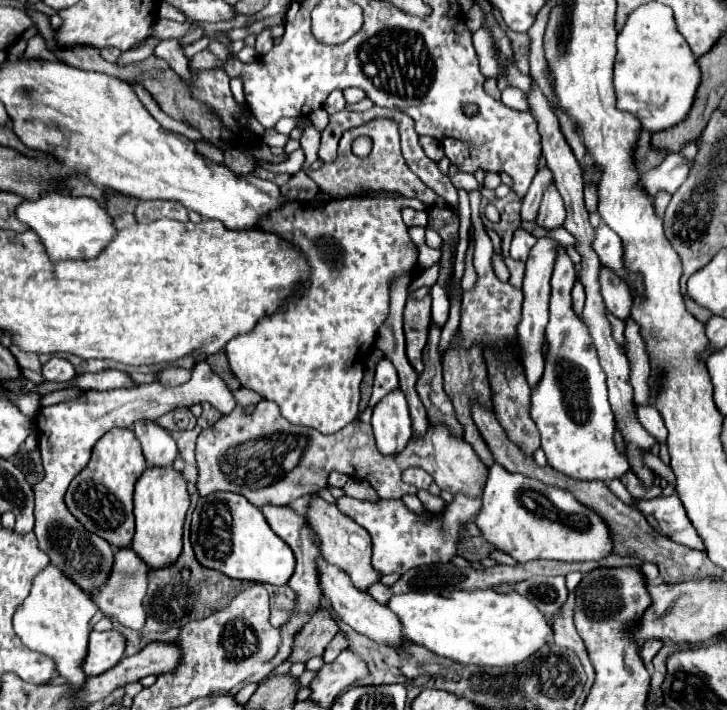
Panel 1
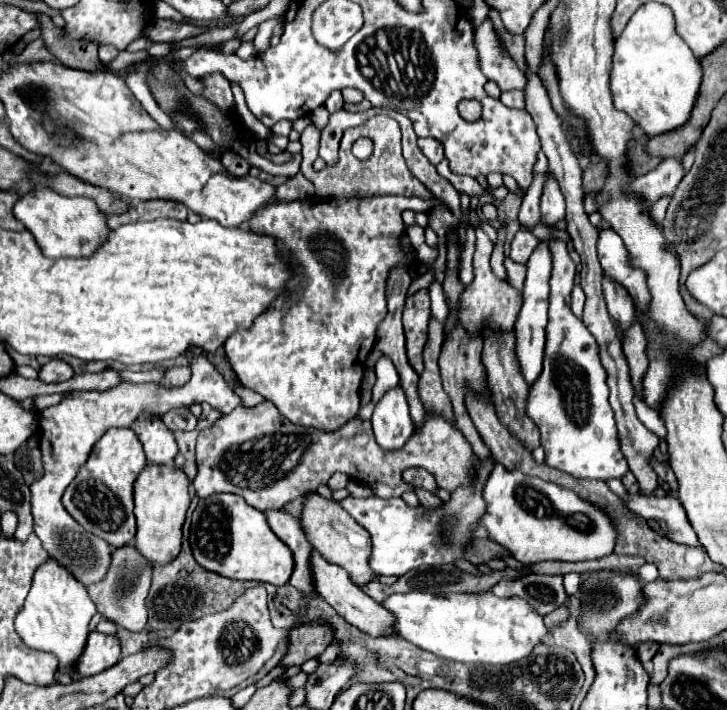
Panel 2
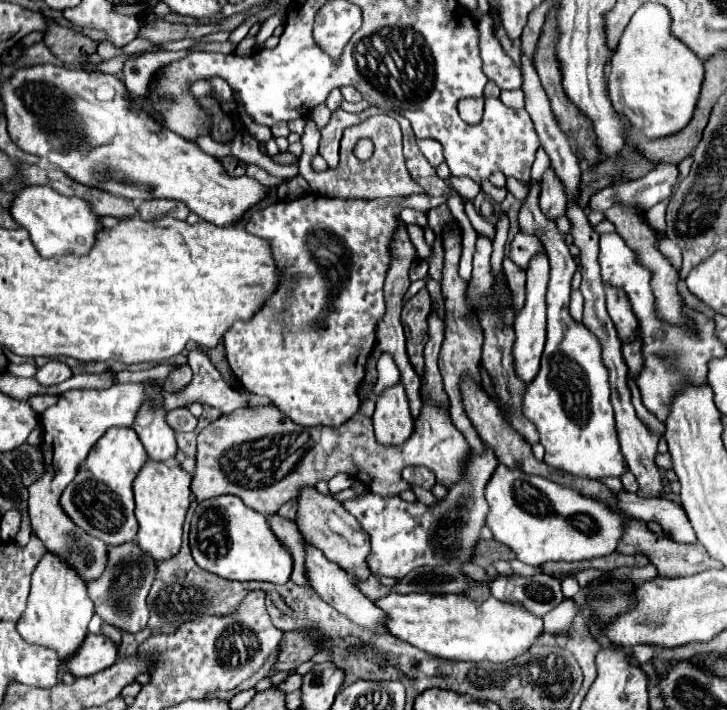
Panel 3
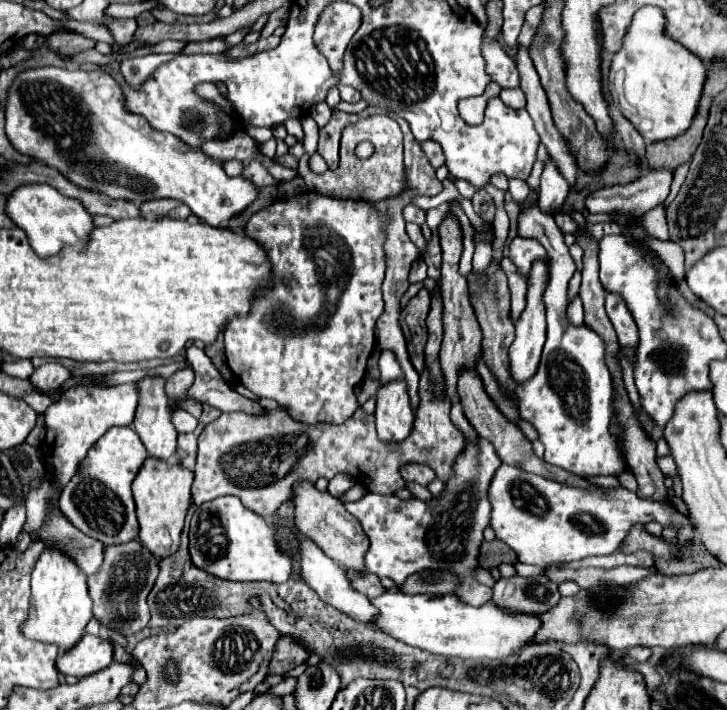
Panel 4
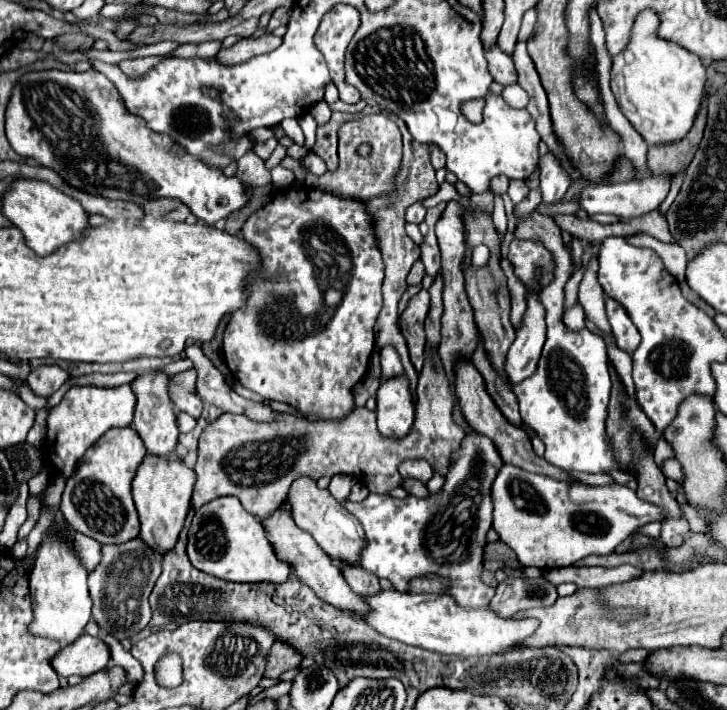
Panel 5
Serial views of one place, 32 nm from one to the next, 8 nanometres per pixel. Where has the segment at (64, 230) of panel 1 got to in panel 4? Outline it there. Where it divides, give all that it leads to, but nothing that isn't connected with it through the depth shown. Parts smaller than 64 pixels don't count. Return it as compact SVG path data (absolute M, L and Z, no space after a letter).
M22 184L22 186L18 186L8 196L6 214L18 228L22 228L26 232L28 244L42 258L54 256L66 246L82 248L88 242L90 232L94 228L92 214L88 214L88 210L82 206L82 202L60 194L50 184Z

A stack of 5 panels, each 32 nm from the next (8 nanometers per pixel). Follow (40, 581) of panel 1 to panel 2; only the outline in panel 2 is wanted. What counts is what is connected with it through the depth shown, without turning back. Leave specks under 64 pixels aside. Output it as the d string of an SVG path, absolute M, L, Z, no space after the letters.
M48 558L32 578L30 594L24 602L24 608L16 616L16 632L20 634L26 646L52 652L60 660L60 670L70 674L72 680L80 680L80 676L72 666L84 650L90 632L88 622L94 614L96 606L90 600L86 588L80 586L80 582L76 582L76 578L72 578L72 574L64 570L64 566Z

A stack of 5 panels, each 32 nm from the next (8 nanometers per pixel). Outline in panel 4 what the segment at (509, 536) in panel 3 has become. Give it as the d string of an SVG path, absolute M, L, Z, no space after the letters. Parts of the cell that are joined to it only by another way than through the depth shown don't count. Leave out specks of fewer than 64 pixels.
M508 464L498 468L488 496L492 504L490 526L496 532L496 538L506 542L516 552L518 562L540 568L582 560L588 556L612 554L618 550L632 526L648 524L652 520L660 522L662 526L672 522L680 526L680 542L690 540L694 534L684 514L666 504L638 498L634 492L622 486L584 490L524 472Z

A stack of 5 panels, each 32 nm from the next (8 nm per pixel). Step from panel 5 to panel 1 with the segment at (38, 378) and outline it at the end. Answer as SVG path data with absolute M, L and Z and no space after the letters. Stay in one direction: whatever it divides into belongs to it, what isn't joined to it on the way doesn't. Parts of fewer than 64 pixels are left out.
M52 356L44 366L42 366L42 376L46 382L68 382L74 378L74 368L68 360Z

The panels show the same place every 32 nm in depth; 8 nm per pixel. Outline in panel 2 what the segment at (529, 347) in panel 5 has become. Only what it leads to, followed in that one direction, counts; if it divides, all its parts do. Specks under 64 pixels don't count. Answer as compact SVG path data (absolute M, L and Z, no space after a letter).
M540 242L534 254L530 256L528 264L528 274L526 274L526 284L524 284L524 304L520 310L520 318L516 320L514 334L516 334L516 358L520 372L528 384L532 384L542 370L542 352L544 352L544 328L548 322L548 280L550 280L550 270L552 270L552 258L546 242Z

